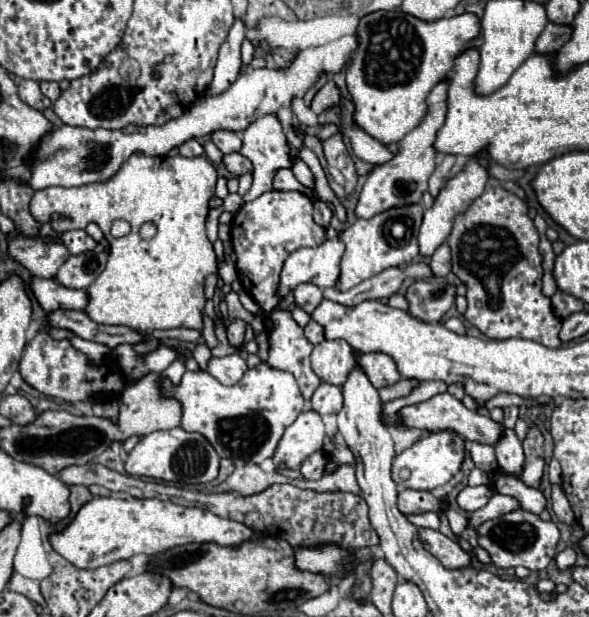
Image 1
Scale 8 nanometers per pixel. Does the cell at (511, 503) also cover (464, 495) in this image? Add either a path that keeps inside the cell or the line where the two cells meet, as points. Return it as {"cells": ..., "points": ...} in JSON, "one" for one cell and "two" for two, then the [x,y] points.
{"cells":"two","points":[[470,513],[475,512],[475,510],[479,510],[479,508],[483,508],[483,506],[486,506],[489,503],[489,500],[495,494],[498,493]]}

